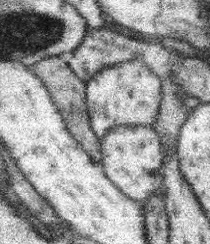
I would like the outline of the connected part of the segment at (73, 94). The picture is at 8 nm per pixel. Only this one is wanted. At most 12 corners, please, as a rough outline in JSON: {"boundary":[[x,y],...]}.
{"boundary":[[59,56],[32,70],[50,88],[71,134],[103,162],[87,81]]}

